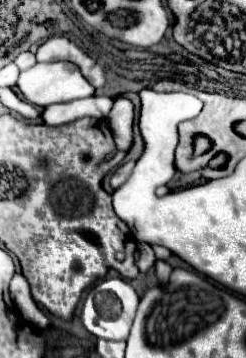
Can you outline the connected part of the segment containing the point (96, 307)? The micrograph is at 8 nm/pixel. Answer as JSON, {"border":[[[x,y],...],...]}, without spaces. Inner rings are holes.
{"border":[[[119,277],[105,279],[105,281],[97,283],[87,293],[83,313],[81,313],[81,323],[95,337],[113,339],[113,341],[125,341],[129,337],[129,329],[133,325],[137,305],[139,305],[139,295],[125,279],[119,279]]]}

